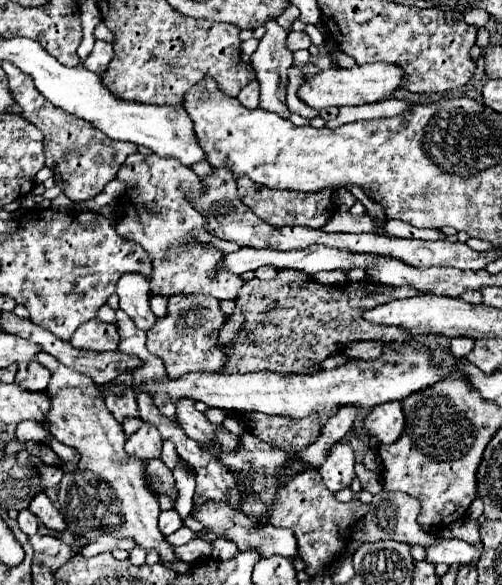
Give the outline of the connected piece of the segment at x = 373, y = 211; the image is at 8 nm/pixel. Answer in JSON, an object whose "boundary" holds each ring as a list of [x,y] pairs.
{"boundary":[[[349,185],[347,187],[357,199],[365,206],[366,212],[369,216],[372,218],[375,218],[377,220],[384,220],[385,214],[383,213],[384,209],[381,206],[381,204],[377,202],[371,201],[359,187],[355,187],[355,185]]]}

